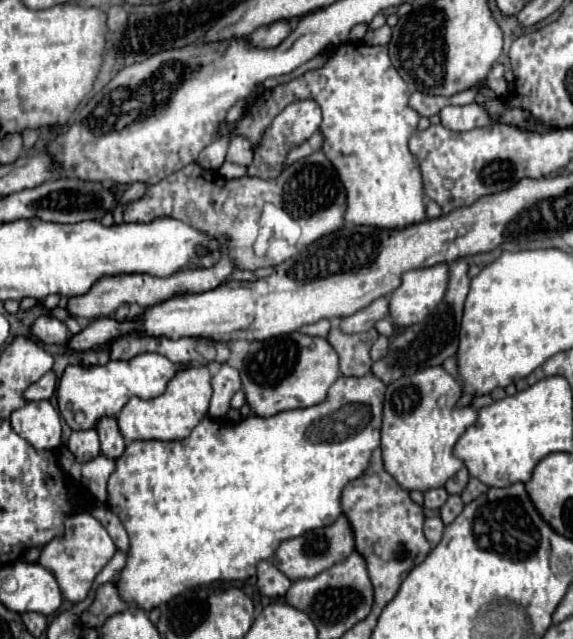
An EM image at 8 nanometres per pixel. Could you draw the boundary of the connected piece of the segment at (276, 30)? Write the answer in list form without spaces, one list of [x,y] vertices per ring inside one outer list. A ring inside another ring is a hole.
[[[277,20],[269,26],[257,28],[249,36],[249,40],[253,40],[253,44],[257,44],[257,48],[275,48],[277,44],[281,44],[281,40],[285,40],[285,36],[289,36],[289,22]]]

